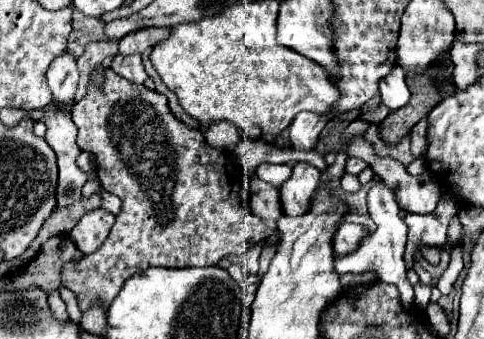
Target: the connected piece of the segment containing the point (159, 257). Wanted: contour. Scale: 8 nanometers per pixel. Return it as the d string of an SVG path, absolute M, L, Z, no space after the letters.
M112 69L96 71L102 73L102 85L98 87L90 81L86 95L74 103L70 115L78 127L78 147L96 155L96 173L102 187L122 199L122 211L102 247L96 253L82 257L78 265L68 263L62 271L62 285L78 295L82 311L96 299L102 299L104 307L108 307L122 289L126 277L132 277L138 271L148 267L210 267L226 255L246 253L250 247L276 233L242 207L240 189L234 189L236 169L228 155L206 145L206 137L200 129L178 121L164 95L126 81Z

